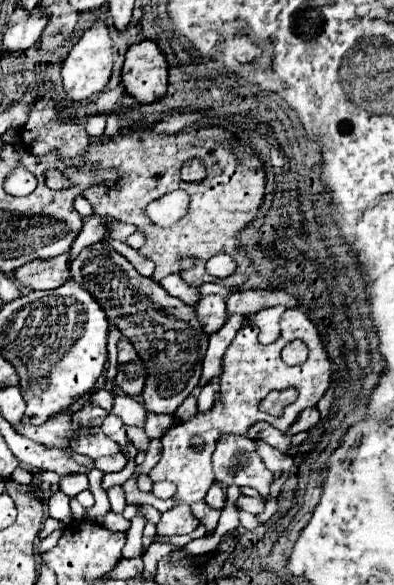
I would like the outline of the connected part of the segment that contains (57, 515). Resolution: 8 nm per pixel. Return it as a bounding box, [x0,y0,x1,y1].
[48,492,72,524]

